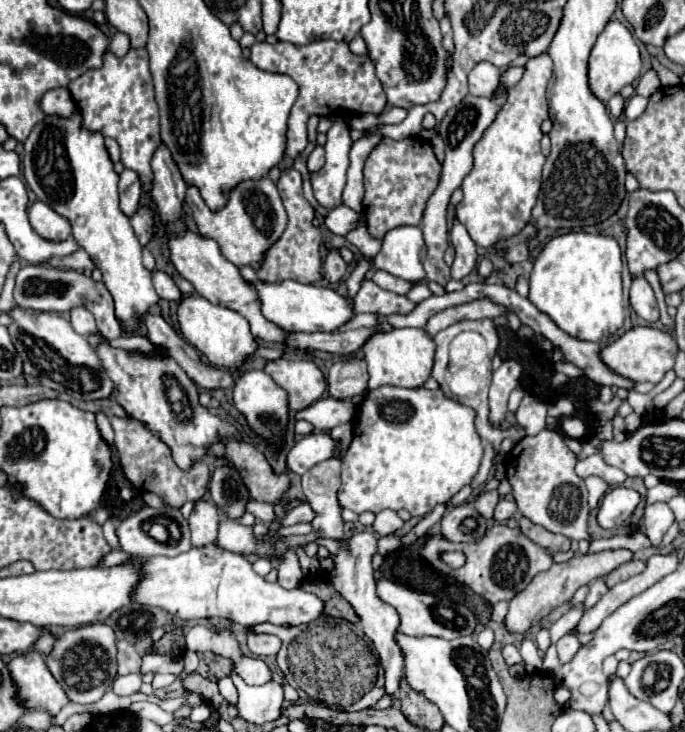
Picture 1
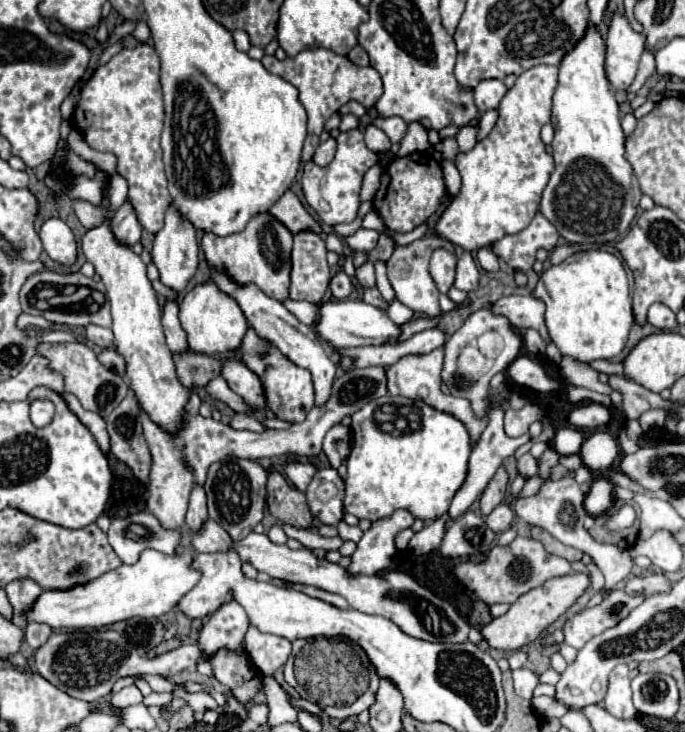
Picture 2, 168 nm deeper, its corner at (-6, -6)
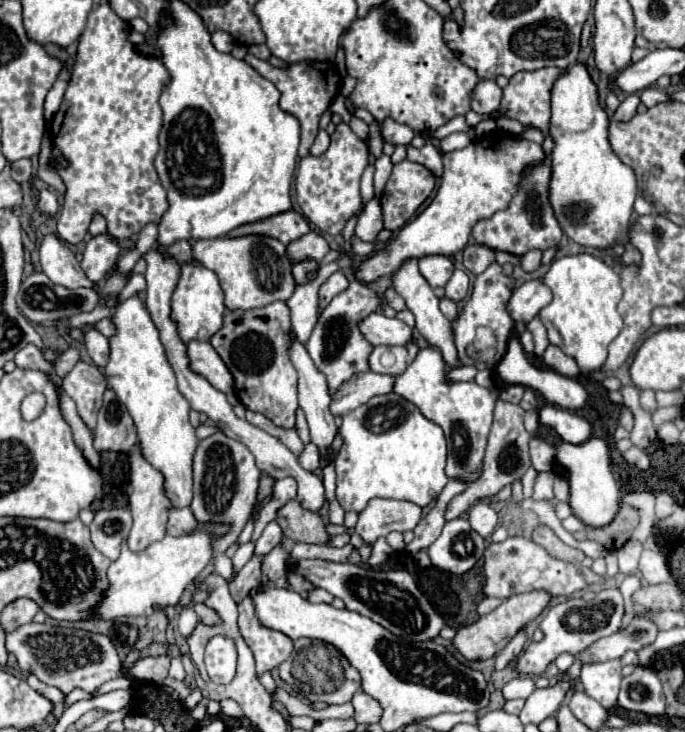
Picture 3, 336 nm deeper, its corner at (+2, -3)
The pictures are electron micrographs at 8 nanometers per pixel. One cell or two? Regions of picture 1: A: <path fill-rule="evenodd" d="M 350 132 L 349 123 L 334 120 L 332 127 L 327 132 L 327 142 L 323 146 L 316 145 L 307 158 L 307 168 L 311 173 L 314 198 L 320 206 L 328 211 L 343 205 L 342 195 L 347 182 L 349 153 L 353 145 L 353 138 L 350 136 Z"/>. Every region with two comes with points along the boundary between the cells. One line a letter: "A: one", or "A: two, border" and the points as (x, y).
A: two, border (323, 146), (324, 163), (311, 173)

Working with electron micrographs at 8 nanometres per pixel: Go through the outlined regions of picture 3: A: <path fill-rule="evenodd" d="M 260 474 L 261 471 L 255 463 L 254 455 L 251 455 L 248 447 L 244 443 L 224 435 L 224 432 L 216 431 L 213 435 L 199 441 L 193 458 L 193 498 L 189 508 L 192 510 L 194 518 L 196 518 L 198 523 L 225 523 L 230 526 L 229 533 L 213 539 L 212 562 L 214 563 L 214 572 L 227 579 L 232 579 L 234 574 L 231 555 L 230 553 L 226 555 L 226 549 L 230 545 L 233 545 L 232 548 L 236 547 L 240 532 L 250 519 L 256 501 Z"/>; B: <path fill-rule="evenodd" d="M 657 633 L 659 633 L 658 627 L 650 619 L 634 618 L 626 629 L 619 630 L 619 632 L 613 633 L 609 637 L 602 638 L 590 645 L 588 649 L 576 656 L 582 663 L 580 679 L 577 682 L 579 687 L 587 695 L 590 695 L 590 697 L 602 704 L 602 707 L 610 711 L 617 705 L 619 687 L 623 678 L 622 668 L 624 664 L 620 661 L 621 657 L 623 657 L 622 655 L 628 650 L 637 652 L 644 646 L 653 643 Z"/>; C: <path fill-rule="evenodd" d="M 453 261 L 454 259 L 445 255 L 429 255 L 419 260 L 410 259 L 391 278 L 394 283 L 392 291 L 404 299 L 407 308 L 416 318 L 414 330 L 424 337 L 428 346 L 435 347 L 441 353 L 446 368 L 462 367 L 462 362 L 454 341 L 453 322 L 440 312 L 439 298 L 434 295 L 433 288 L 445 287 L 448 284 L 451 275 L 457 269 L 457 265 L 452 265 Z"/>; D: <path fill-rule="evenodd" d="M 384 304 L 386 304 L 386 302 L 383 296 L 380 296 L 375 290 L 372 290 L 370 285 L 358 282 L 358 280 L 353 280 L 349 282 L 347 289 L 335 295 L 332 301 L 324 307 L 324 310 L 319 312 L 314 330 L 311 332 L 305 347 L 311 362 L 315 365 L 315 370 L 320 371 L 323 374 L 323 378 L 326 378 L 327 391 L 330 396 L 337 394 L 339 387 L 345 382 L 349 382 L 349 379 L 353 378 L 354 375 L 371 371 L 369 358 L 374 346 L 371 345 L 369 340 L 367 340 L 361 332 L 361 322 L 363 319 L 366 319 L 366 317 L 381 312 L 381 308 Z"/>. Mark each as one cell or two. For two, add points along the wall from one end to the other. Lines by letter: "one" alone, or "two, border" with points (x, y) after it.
A: one
B: two, border (620, 658), (592, 659), (582, 664)
C: two, border (417, 260), (416, 264), (419, 273), (433, 287)
D: one

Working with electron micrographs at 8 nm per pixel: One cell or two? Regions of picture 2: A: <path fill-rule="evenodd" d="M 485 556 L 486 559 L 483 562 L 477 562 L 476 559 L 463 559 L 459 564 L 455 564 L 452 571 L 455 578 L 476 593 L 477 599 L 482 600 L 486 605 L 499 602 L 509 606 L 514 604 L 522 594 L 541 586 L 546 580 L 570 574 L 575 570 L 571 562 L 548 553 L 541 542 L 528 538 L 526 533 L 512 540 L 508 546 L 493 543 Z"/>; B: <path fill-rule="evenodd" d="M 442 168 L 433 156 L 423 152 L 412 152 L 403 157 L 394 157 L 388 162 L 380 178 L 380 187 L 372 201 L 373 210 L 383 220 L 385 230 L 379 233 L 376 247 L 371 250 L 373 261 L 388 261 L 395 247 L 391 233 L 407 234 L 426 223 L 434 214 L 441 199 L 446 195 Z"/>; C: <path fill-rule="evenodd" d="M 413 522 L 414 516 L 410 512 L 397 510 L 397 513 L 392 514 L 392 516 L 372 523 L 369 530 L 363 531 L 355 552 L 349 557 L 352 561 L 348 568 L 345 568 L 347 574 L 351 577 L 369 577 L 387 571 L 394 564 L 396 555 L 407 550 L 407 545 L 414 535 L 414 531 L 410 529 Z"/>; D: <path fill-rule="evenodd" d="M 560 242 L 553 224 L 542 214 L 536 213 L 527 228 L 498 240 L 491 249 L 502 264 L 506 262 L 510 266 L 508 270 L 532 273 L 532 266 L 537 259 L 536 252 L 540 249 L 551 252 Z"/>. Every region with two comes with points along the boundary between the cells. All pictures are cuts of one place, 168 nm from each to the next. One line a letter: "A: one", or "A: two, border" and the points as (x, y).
A: one
B: one
C: two, border (409, 528), (401, 529), (394, 536), (393, 542), (399, 552)
D: one

